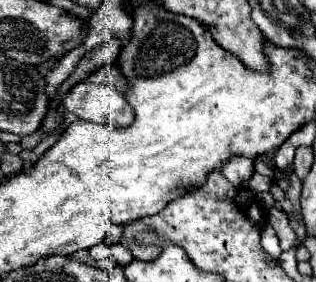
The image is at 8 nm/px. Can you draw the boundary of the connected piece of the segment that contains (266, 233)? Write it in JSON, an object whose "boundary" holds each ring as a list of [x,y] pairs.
{"boundary":[[[266,223],[264,229],[262,229],[262,247],[264,247],[266,253],[276,259],[278,259],[282,253],[282,249],[280,245],[278,245],[278,237],[276,237],[272,225],[268,225],[268,223]]]}

